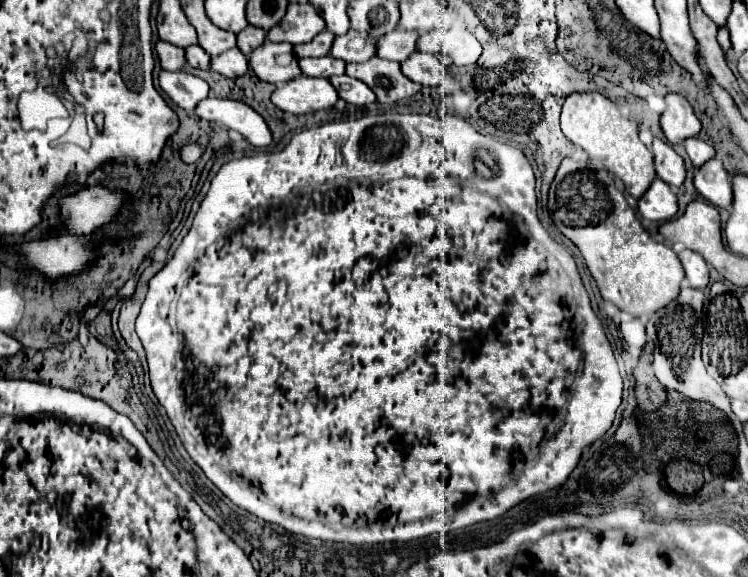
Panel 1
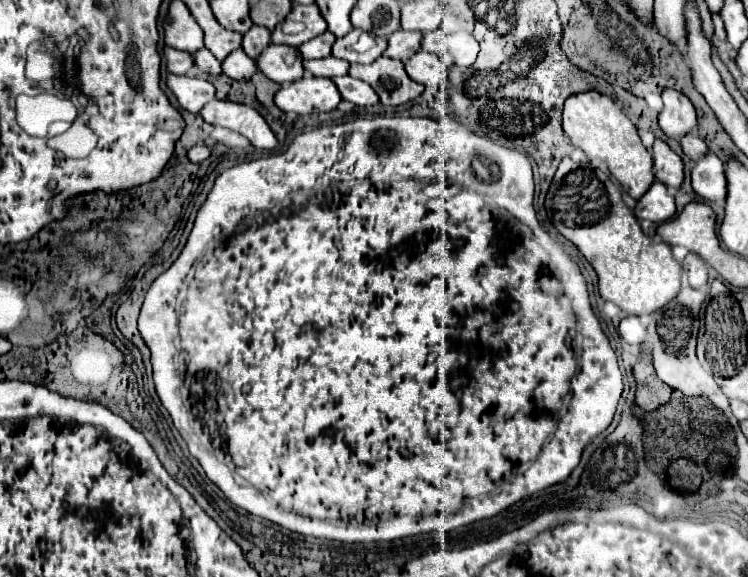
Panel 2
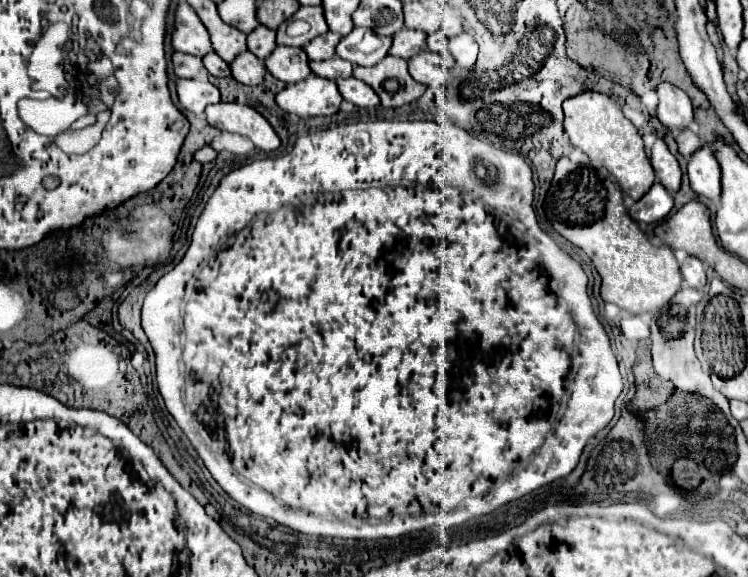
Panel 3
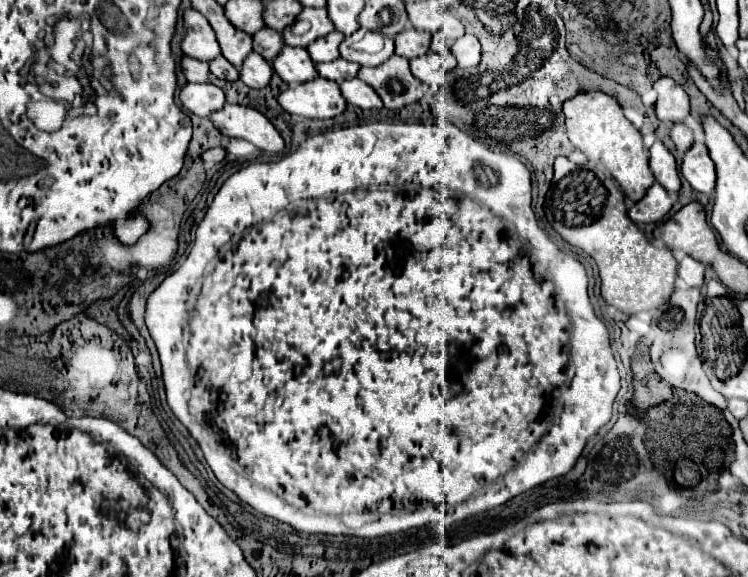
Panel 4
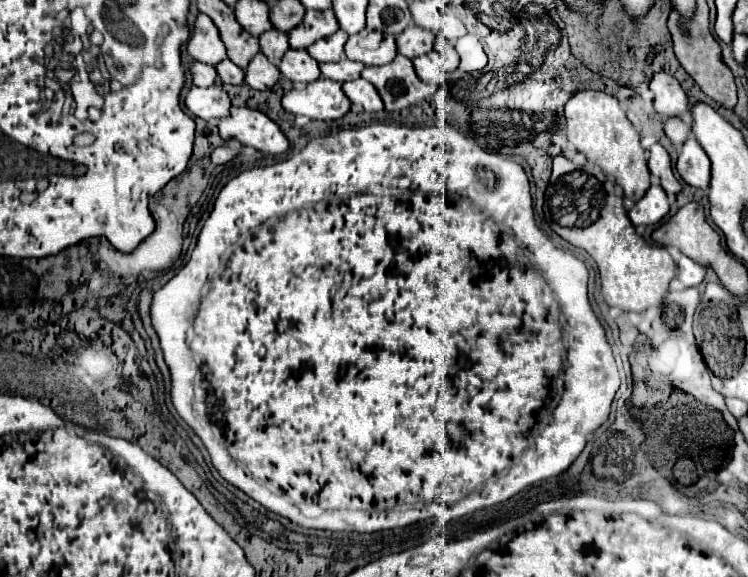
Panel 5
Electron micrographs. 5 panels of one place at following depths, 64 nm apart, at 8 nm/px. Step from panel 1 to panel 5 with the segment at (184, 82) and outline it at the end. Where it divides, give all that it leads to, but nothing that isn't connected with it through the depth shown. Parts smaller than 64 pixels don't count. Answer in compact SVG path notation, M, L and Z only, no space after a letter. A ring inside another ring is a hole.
M192 86L184 96L184 104L194 116L204 120L226 116L230 108L228 94L218 86L208 86L208 88Z

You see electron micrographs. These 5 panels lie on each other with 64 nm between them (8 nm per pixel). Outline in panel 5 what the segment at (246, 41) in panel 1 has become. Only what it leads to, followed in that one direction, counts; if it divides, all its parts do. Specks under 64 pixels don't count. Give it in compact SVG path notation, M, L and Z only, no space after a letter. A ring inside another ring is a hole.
M266 30L258 36L258 42L260 42L260 52L270 60L270 62L278 62L284 52L290 48L288 46L288 36L280 30Z

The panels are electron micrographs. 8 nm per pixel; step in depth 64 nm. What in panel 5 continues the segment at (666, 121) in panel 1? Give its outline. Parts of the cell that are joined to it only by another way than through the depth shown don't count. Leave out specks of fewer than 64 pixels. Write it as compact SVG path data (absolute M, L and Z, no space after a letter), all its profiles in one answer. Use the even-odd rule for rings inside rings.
M658 74L650 82L650 90L654 96L654 108L662 118L682 116L688 110L688 96L680 88L678 80L668 74Z

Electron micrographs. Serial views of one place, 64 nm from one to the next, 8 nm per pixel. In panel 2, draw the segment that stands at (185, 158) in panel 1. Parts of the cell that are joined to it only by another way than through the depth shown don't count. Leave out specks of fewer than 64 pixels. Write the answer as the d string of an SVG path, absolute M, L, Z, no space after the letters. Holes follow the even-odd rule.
M204 144L192 146L192 148L188 150L188 160L190 160L190 162L202 162L202 160L206 160L208 156L210 156L210 150L208 150Z

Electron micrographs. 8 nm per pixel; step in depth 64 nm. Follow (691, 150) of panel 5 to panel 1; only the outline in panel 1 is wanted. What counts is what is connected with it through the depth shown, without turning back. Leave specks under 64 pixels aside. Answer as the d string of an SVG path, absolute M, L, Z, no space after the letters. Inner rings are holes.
M718 158L706 162L702 168L696 170L694 184L696 184L698 192L704 198L708 198L708 202L712 202L718 208L730 210L730 206L732 206L732 180Z

